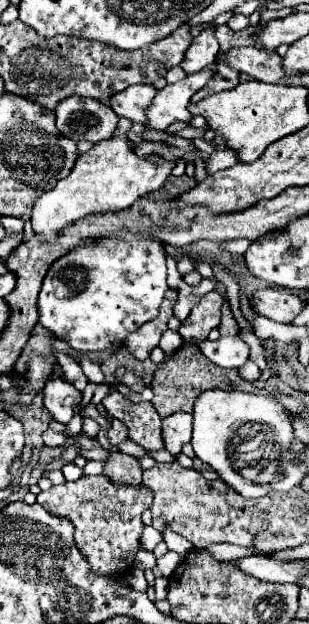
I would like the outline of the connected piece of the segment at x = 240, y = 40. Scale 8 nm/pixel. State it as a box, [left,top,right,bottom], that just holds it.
[215,25,253,51]

